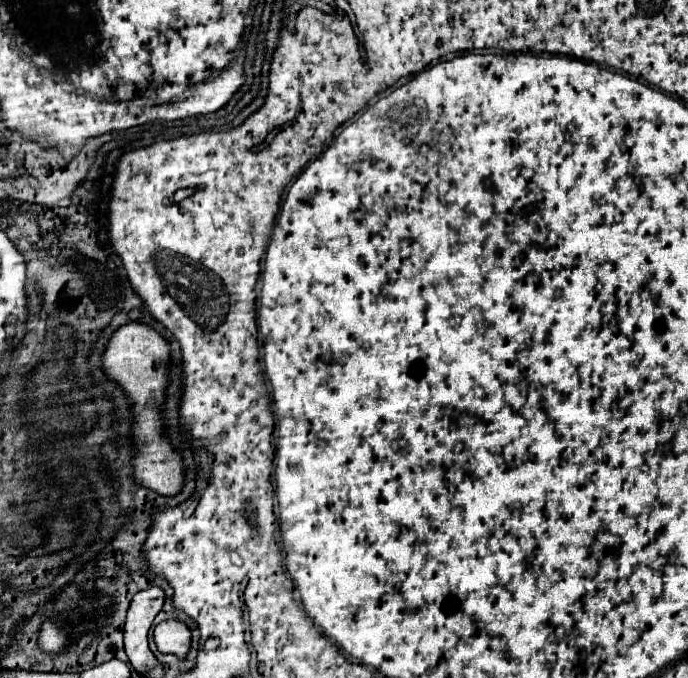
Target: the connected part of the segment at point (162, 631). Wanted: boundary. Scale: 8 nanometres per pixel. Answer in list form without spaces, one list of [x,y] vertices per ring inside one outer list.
[[[168,619],[156,625],[154,641],[160,653],[172,653],[178,659],[186,659],[192,643],[192,629],[178,619]]]

